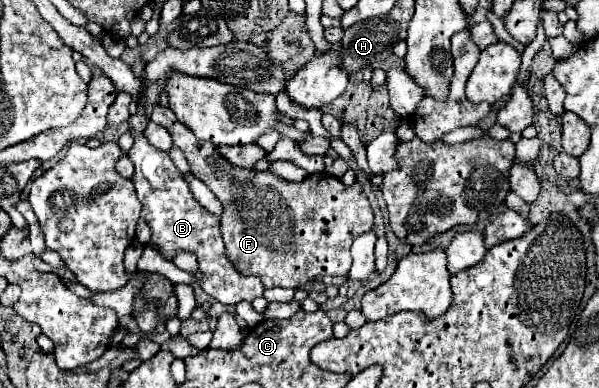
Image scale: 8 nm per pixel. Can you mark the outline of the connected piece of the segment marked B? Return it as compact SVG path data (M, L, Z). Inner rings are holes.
M145 87L141 89L139 97L139 107L133 117L129 117L129 131L133 135L133 147L127 153L127 157L135 165L135 173L131 177L137 199L141 201L141 217L149 223L151 227L151 241L159 249L159 253L173 261L181 251L189 251L197 257L199 263L199 283L201 289L217 299L223 305L237 305L239 301L253 301L257 297L263 297L263 285L259 283L259 277L243 277L231 263L227 261L227 253L223 249L223 239L219 233L219 217L215 217L209 211L203 211L199 203L193 201L191 191L179 173L179 169L173 165L169 153L155 149L147 137L145 137L145 127L149 119L145 117Z

